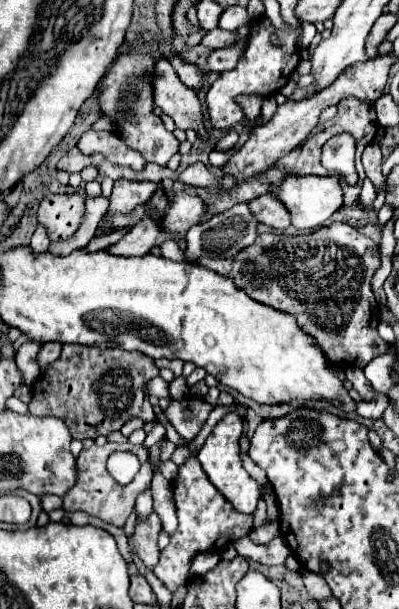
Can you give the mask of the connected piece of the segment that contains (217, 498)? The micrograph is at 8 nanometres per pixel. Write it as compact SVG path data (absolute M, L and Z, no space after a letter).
M196 457L188 459L180 469L178 477L172 483L174 491L174 503L178 513L178 529L170 535L168 547L160 553L160 561L154 567L154 575L174 593L180 585L186 585L190 561L196 553L202 551L214 551L230 541L236 541L252 531L252 515L242 515L234 511L234 507L224 499L222 493L206 479L206 473L202 471L202 465Z

